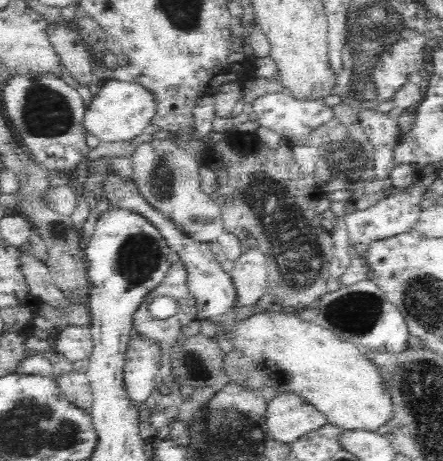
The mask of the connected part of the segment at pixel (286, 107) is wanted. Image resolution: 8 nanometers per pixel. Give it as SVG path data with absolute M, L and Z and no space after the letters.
M287 91L267 93L255 99L252 104L252 118L262 127L279 133L292 147L305 144L309 133L334 117L332 108L326 106L322 99L312 101L298 99Z

